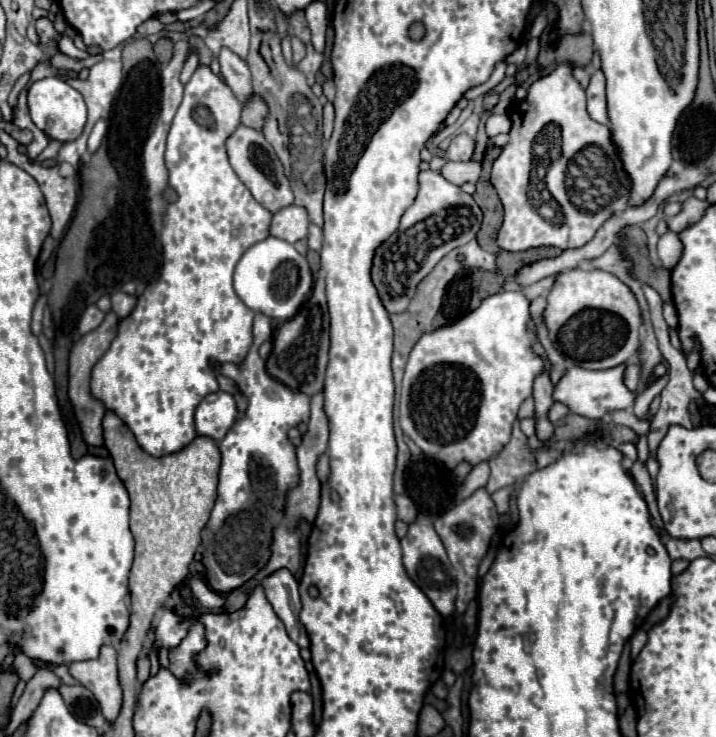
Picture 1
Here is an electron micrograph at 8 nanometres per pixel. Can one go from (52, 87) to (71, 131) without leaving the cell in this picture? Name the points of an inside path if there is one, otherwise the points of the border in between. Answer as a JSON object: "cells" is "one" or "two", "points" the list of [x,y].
{"cells":"one","points":[[54,104]]}

